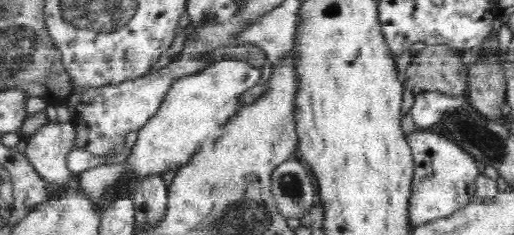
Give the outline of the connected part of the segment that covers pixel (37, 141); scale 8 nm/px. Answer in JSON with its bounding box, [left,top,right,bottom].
[24,121,76,194]

